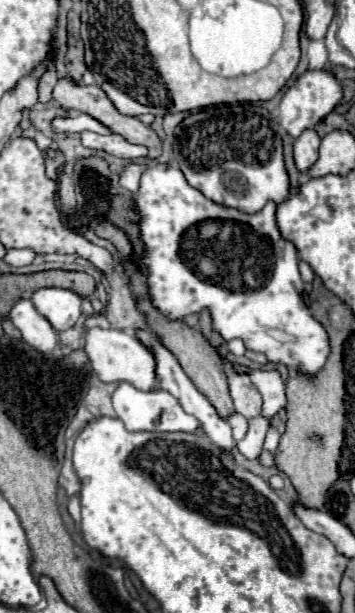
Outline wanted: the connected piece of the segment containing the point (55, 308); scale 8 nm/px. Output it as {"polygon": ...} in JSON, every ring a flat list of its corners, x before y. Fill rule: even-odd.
{"polygon":[[44,287,32,295,32,303,40,315,44,315,56,331,70,329,82,315,82,297,70,289]]}

